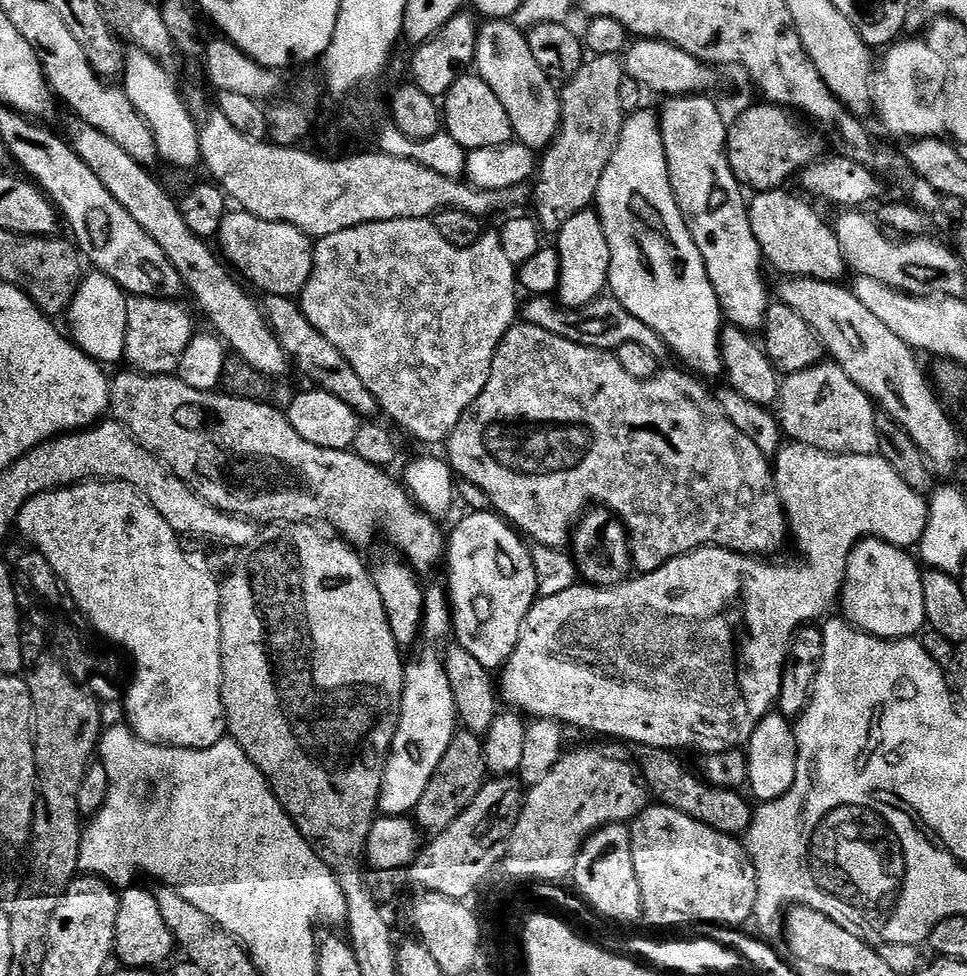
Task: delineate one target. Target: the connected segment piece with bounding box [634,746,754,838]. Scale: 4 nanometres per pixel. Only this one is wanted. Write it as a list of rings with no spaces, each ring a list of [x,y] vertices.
[[[639,746],[635,749],[635,763],[640,769],[640,775],[651,795],[656,796],[661,805],[673,808],[714,830],[727,836],[743,837],[748,827],[752,825],[754,804],[743,791],[734,788],[719,788],[709,784],[707,780],[696,776],[679,760],[675,751],[666,748],[651,748]]]

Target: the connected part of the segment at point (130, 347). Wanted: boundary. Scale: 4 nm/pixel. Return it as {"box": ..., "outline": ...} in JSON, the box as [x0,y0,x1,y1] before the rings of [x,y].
{"box":[123,296,194,376],"outline":[[[132,296],[129,299],[123,359],[131,371],[147,376],[170,376],[178,372],[179,362],[190,346],[194,329],[191,314],[176,303],[180,302],[158,296]]]}

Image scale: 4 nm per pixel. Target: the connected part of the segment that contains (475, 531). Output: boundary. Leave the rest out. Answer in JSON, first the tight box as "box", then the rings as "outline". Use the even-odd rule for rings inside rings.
{"box":[446,510,538,670],"outline":[[[489,510],[487,512],[474,512],[469,511],[467,514],[468,516],[464,516],[461,518],[460,521],[457,522],[456,525],[453,526],[452,532],[450,528],[450,535],[447,537],[446,540],[446,565],[448,564],[448,584],[446,583],[446,591],[448,594],[448,602],[452,605],[452,631],[454,633],[454,640],[459,647],[465,648],[466,650],[470,650],[470,654],[474,654],[474,658],[478,658],[478,662],[482,662],[482,666],[486,666],[490,670],[500,670],[503,669],[504,663],[510,658],[512,654],[514,654],[514,650],[518,646],[518,642],[520,641],[520,636],[522,634],[522,626],[526,622],[526,614],[530,614],[530,610],[532,607],[535,606],[537,599],[538,599],[538,578],[534,574],[534,562],[532,561],[532,553],[530,551],[529,545],[526,543],[525,537],[521,535],[517,529],[513,528],[511,524],[508,523],[507,520],[504,519],[503,516],[497,514],[495,511]]]}

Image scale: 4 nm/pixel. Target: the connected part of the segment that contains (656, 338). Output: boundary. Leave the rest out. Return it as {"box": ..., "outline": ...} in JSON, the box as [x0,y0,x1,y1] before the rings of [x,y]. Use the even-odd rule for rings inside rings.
{"box":[522,294,666,358],"outline":[[[611,294],[599,296],[594,302],[581,308],[567,309],[552,296],[533,296],[527,302],[529,304],[522,308],[523,323],[550,330],[550,334],[561,336],[570,342],[611,353],[626,346],[626,342],[638,342],[638,346],[646,346],[646,350],[650,350],[657,358],[663,357],[663,352],[666,352],[664,339],[650,330],[650,326],[646,326],[642,318],[634,318],[634,314],[630,314],[630,310],[626,310],[626,306],[622,306],[622,302],[618,302]]]}

